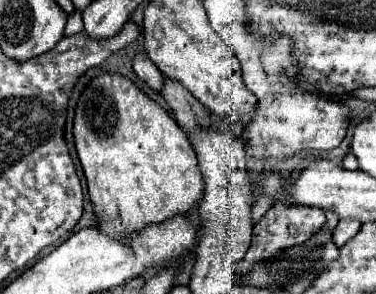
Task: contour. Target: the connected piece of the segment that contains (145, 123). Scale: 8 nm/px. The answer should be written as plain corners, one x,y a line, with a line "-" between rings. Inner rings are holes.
104,73
84,89
74,117
74,141
102,235
130,243
144,227
196,209
204,195
196,151
182,127
118,73

